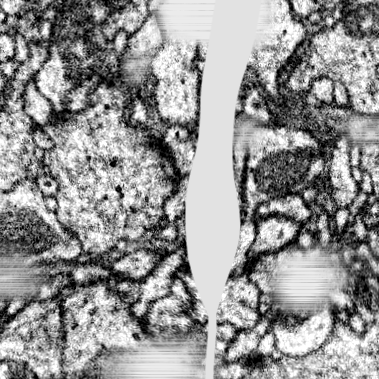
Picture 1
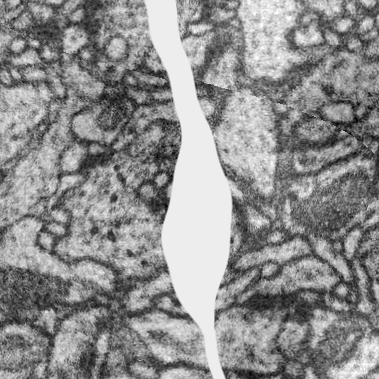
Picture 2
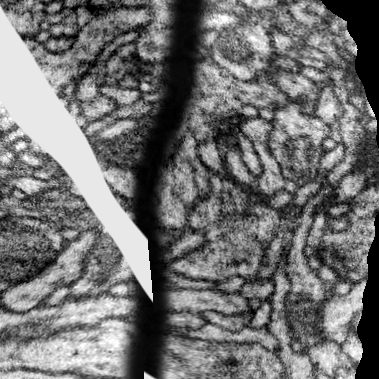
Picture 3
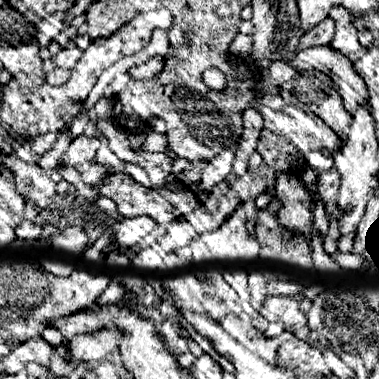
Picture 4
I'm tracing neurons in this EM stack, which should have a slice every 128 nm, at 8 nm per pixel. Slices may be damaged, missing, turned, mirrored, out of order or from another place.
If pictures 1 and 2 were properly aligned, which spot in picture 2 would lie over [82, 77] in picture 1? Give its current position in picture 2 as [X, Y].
[122, 113]

